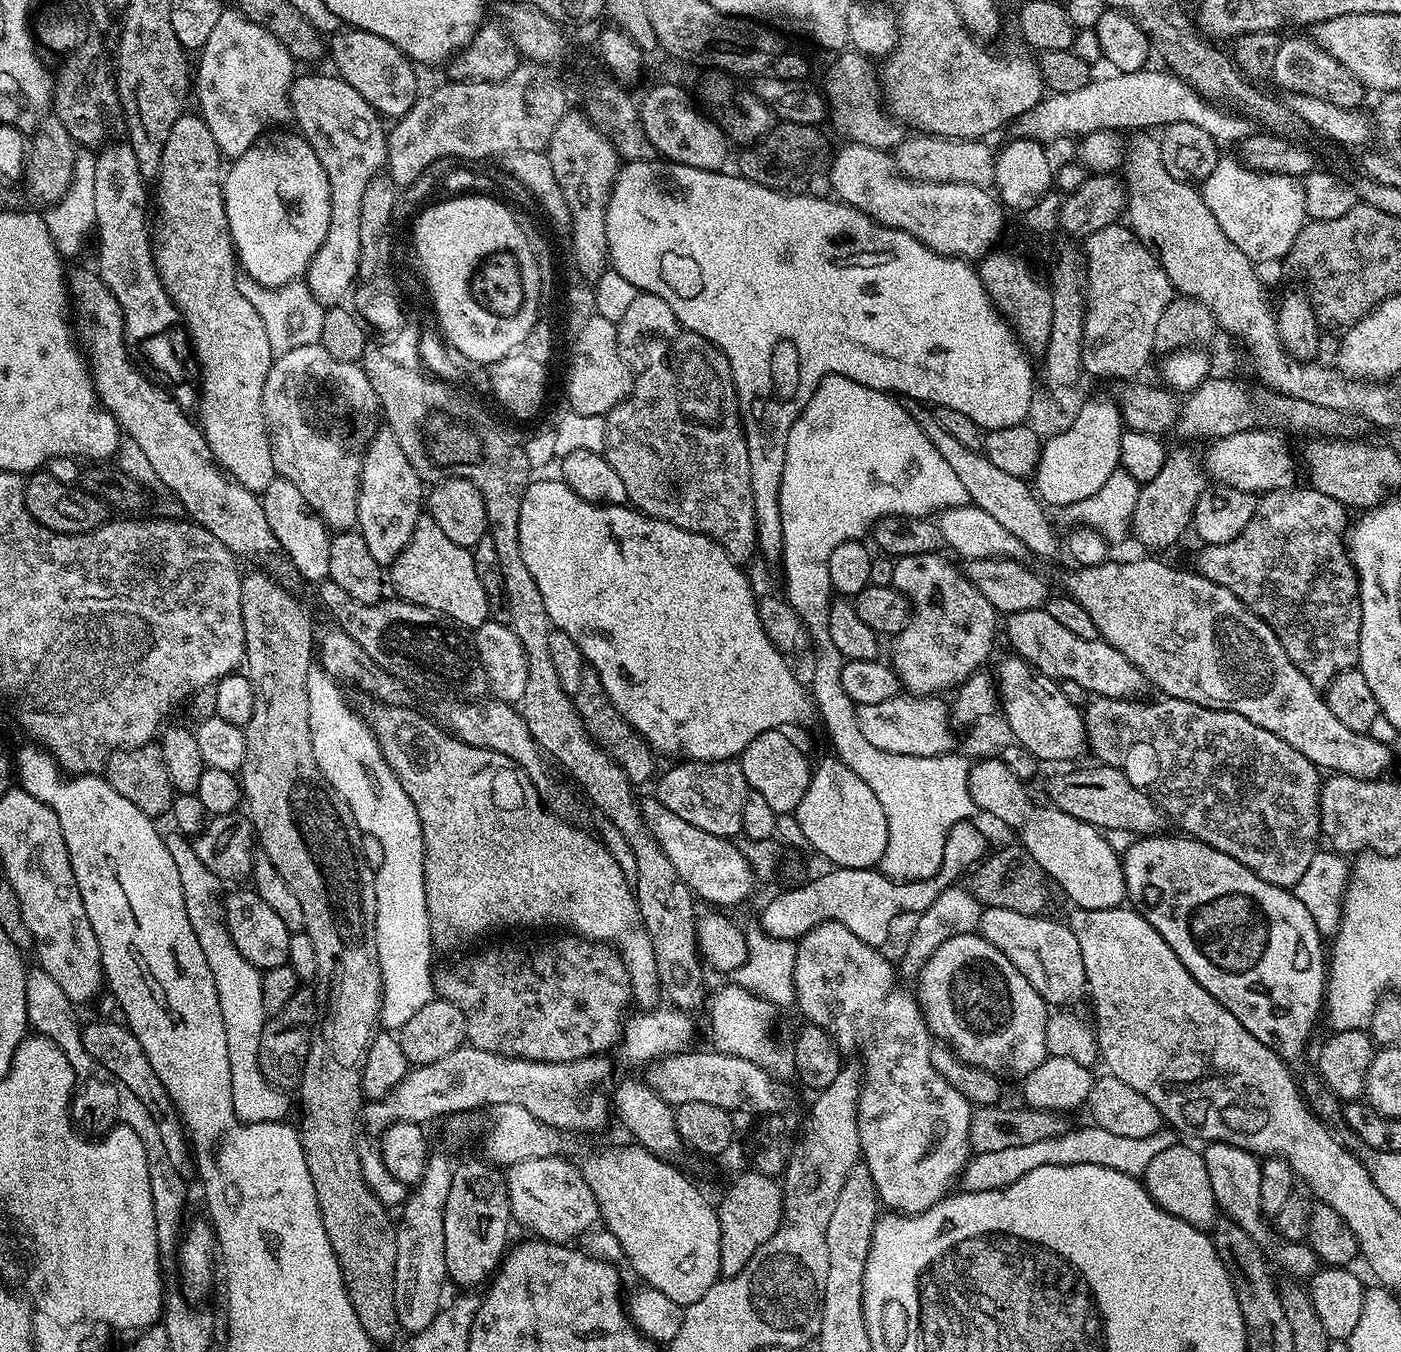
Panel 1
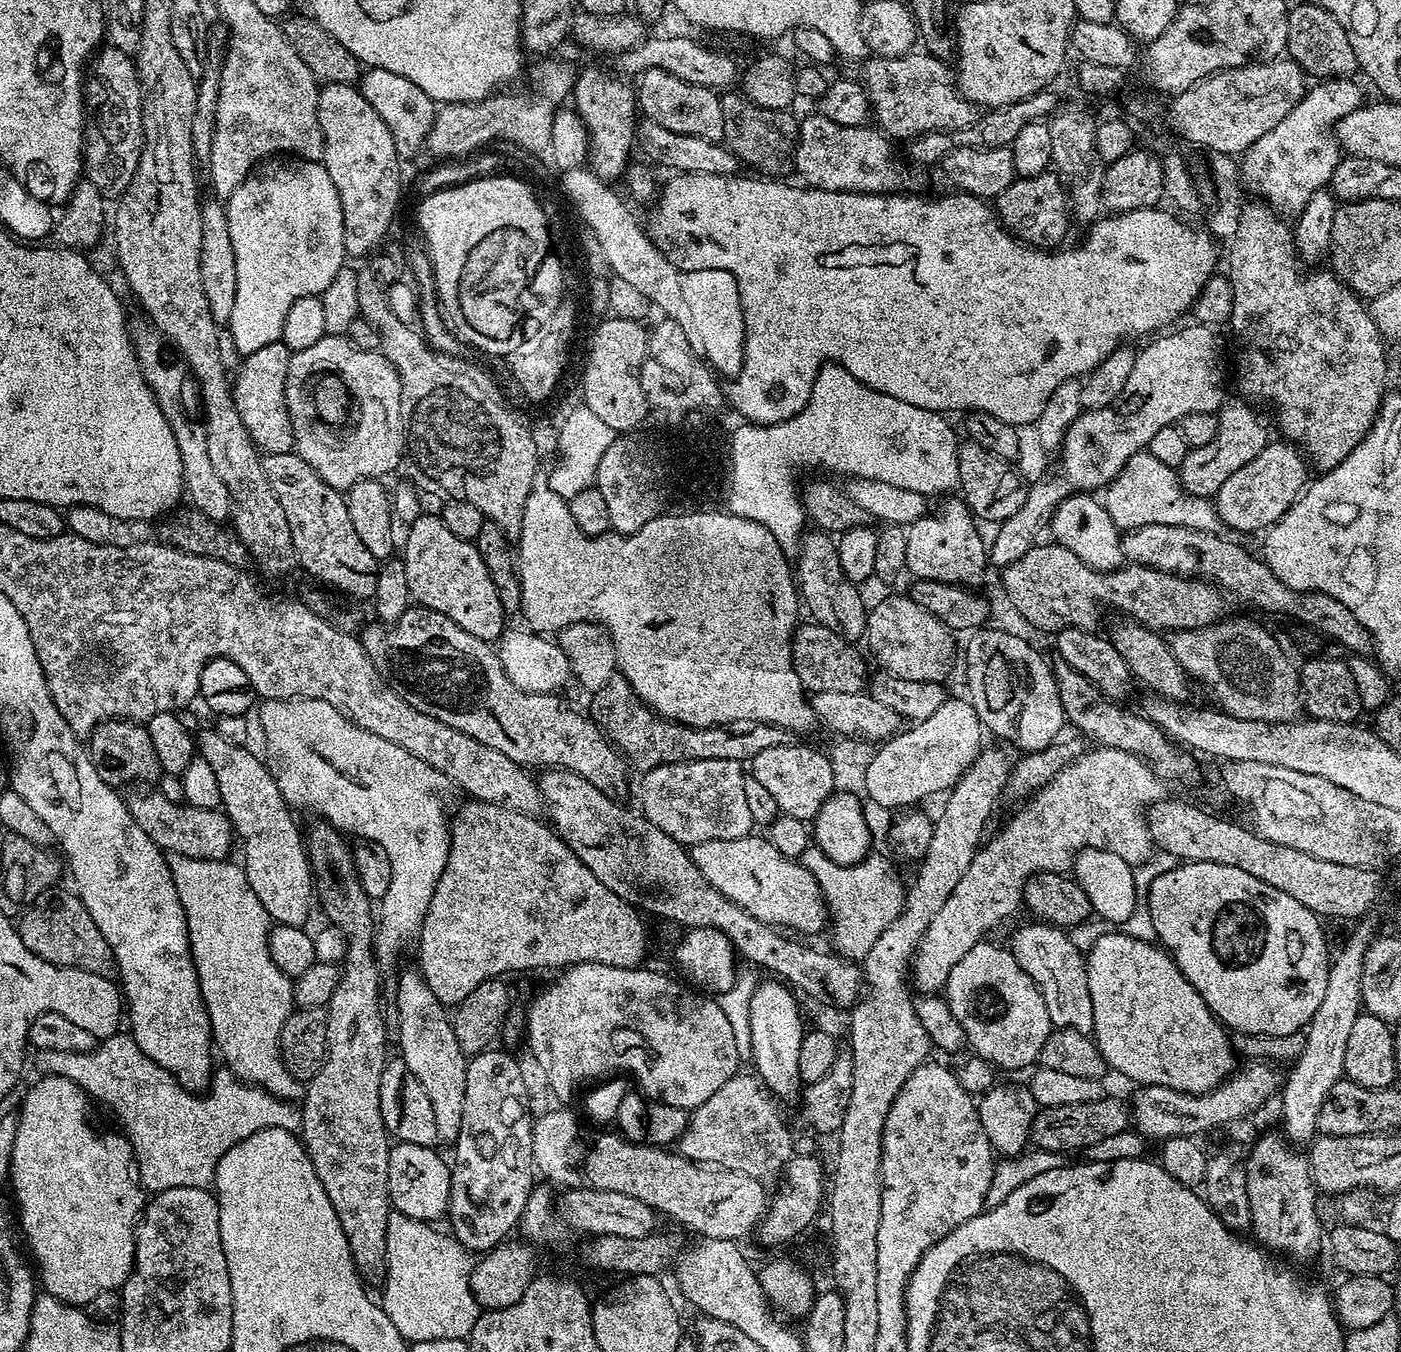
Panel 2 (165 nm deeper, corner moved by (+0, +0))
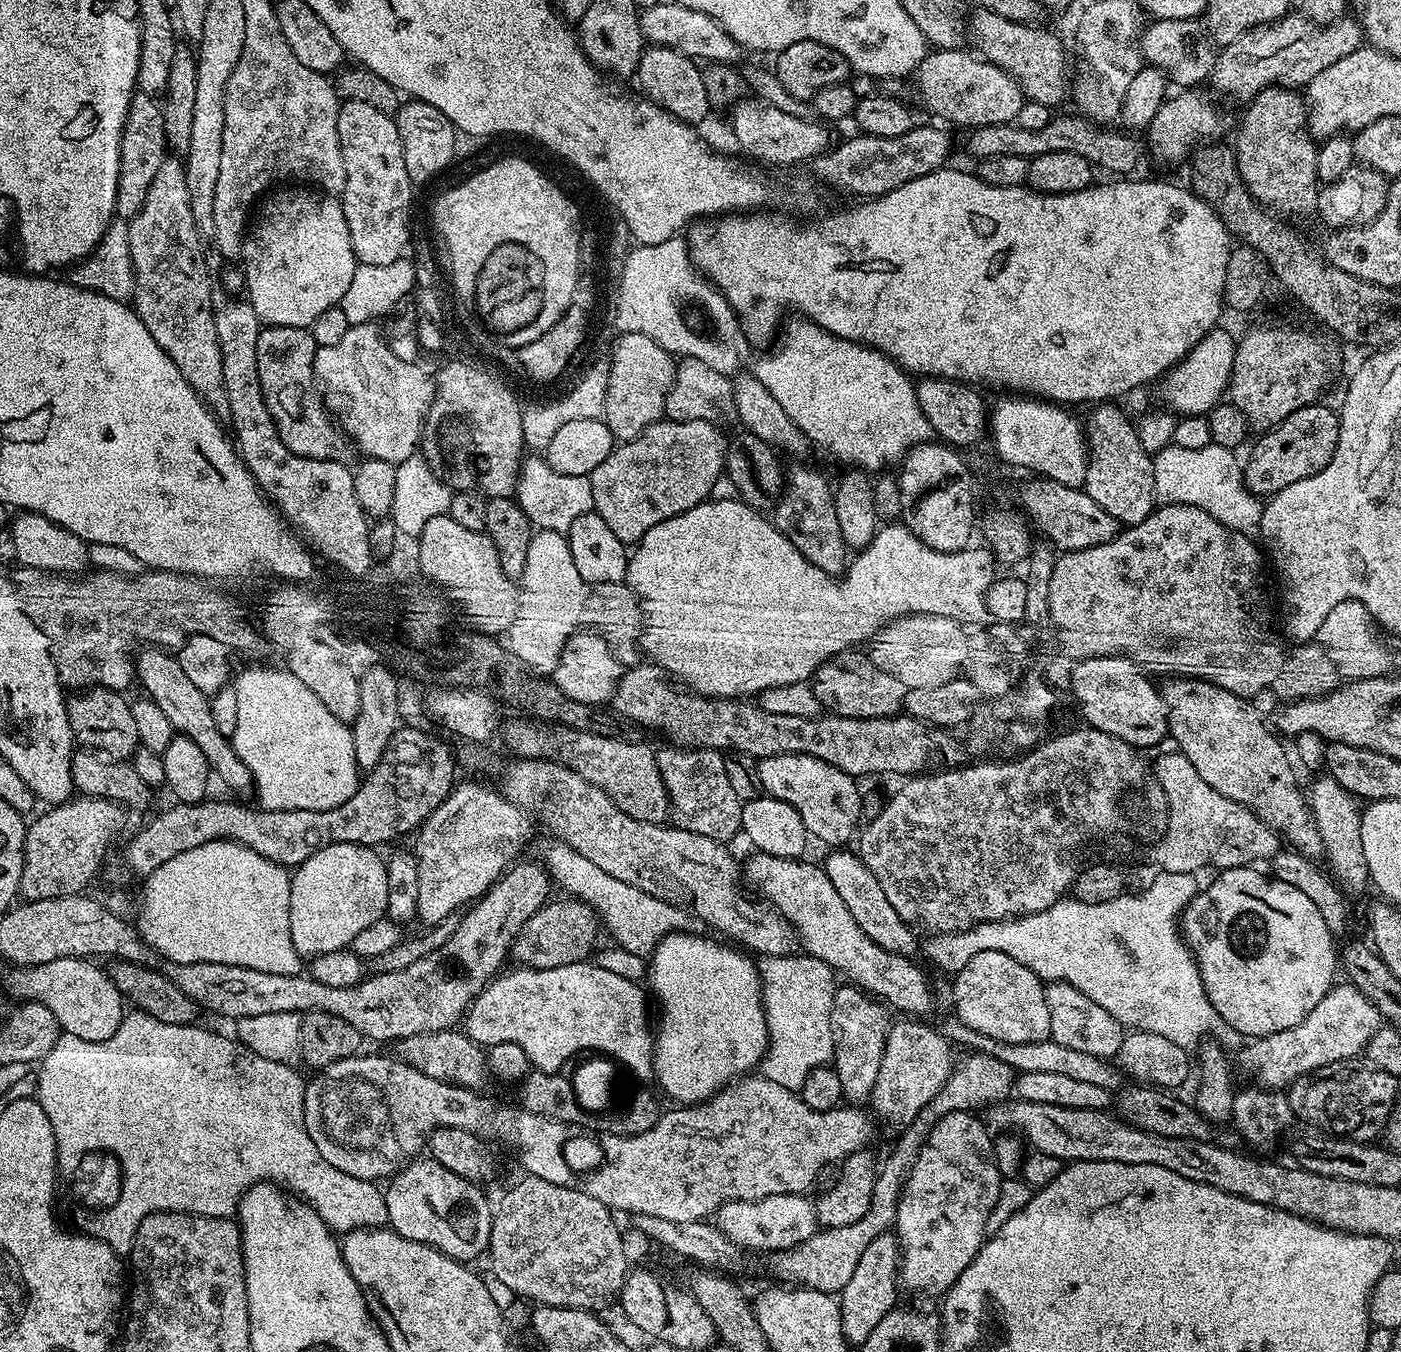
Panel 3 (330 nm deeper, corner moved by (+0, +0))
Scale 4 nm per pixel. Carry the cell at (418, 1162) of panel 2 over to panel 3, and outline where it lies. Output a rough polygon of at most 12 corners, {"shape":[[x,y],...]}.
{"shape":[[431,1158],[384,1188],[393,1232],[461,1262],[485,1255],[485,1189]]}

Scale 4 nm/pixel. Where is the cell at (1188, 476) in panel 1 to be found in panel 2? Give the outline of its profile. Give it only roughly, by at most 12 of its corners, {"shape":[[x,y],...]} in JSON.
{"shape":[[1247,399],[1221,404],[1218,434],[1189,448],[1178,470],[1191,496],[1222,482],[1270,442]]}

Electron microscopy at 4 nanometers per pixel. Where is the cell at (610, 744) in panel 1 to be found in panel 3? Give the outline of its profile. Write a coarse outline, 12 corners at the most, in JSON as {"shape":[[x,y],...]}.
{"shape":[[623,669],[610,704],[680,749],[923,773],[954,741],[907,714],[794,718]]}

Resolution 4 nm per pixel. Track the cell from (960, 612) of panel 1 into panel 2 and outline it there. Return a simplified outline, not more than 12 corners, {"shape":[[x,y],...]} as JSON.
{"shape":[[960,498],[907,525],[913,577],[976,586],[990,552]]}

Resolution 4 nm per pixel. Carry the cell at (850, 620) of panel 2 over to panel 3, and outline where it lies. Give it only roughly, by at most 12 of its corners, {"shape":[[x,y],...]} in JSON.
{"shape":[[796,462],[774,523],[818,570],[839,577],[850,549],[834,488]]}

